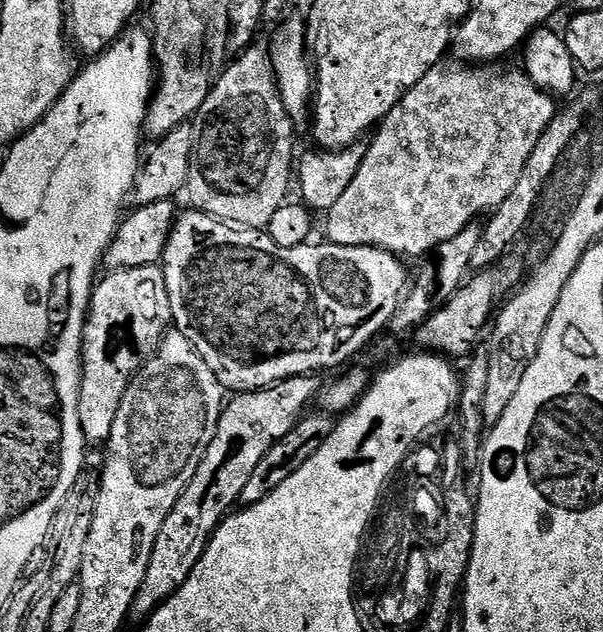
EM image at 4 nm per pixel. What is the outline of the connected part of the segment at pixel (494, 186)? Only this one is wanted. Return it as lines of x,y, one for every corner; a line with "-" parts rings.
501,64
445,65
438,65
431,72
427,72
427,76
423,76
423,80
415,84
415,88
408,90
376,127
372,135
373,143
365,146
365,155
359,164
359,172
355,172
355,180
347,184
347,192
343,192
343,196
339,196
337,203
327,211
326,218
329,219
325,222
324,237
328,241
344,246
379,246
382,250
392,250
398,256
427,254
439,244
443,244
443,240
451,240
451,236
457,236
467,224
478,221
482,217
481,213
484,215
496,210
499,204
503,204
503,200
507,200
507,196
511,196
511,188
519,184
519,175
535,149
535,144
539,144
539,136
543,136
547,124
551,124
551,120
557,115
559,106
558,103
553,103
556,102
554,95
538,86
521,68
504,70
503,67
497,66

